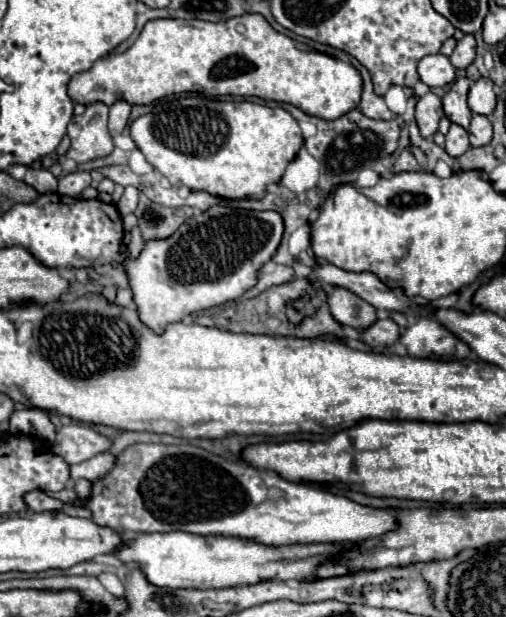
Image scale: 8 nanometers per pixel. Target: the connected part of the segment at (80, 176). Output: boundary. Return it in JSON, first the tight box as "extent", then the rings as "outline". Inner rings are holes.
{"extent":[58,171,90,197],"outline":[[[76,171],[76,173],[70,173],[66,177],[60,177],[58,193],[78,197],[88,185],[90,185],[90,173],[88,171]]]}

